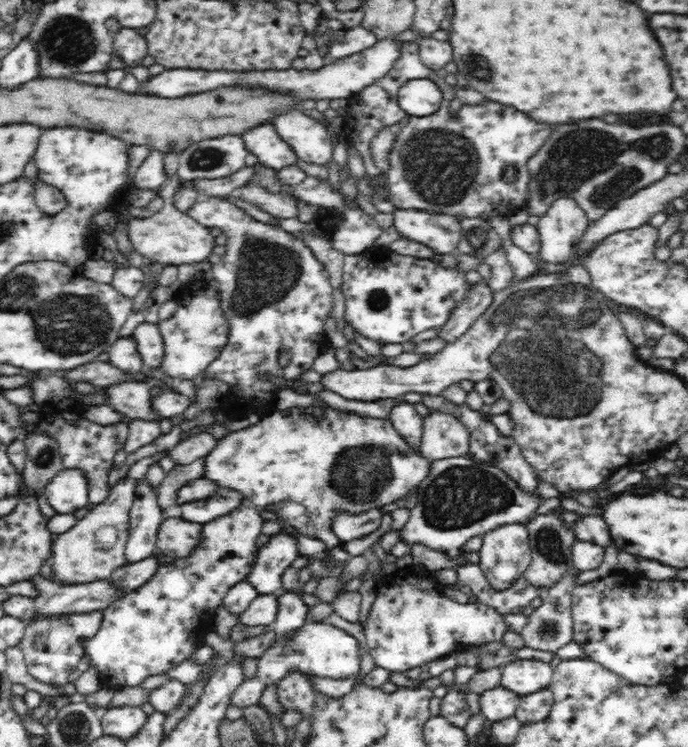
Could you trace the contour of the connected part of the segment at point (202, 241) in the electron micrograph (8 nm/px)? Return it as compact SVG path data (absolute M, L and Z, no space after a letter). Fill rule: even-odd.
M173 174L156 192L162 196L163 207L148 218L131 218L126 214L130 242L136 251L140 251L145 258L154 259L158 263L168 265L193 264L206 260L216 248L216 236L212 234L214 225L204 224L192 218L188 213L174 205L173 196L181 182Z

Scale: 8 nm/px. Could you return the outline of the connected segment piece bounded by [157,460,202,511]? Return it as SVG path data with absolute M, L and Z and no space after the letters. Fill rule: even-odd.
M196 460L190 464L175 463L158 484L157 502L161 511L174 508L179 500L180 489L198 476L202 478L202 460Z

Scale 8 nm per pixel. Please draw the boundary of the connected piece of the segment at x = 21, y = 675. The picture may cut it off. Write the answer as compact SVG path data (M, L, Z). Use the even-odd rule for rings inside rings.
M17 646L8 647L5 650L6 668L5 673L11 683L24 684L27 690L40 692L44 696L71 695L77 692L76 681L68 681L63 683L50 683L40 681L40 679L32 676L28 671L28 665L24 658L24 653Z

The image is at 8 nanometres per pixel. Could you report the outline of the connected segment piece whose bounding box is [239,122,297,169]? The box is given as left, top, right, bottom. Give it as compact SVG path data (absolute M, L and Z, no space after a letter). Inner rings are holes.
M268 122L252 123L240 131L239 135L245 149L270 169L282 168L290 163L294 164L294 160L296 160L297 156L291 146L276 134Z

